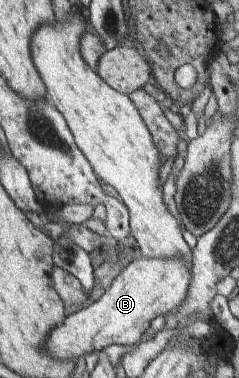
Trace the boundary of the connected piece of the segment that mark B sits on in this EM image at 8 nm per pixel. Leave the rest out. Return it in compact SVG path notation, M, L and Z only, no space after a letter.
M144 258L124 262L124 269L105 293L88 307L69 314L59 326L50 330L45 353L55 360L74 362L86 353L99 353L108 345L134 345L158 315L180 307L186 299L192 277L183 260Z

